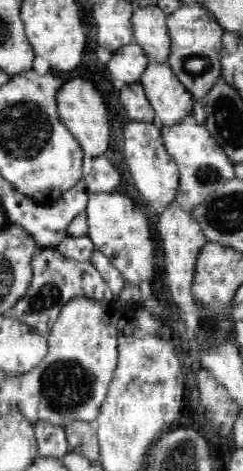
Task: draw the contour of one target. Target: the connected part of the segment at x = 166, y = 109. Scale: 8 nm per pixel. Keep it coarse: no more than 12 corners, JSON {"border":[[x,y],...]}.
{"border":[[168,63],[139,81],[155,123],[179,124],[195,100]]}

